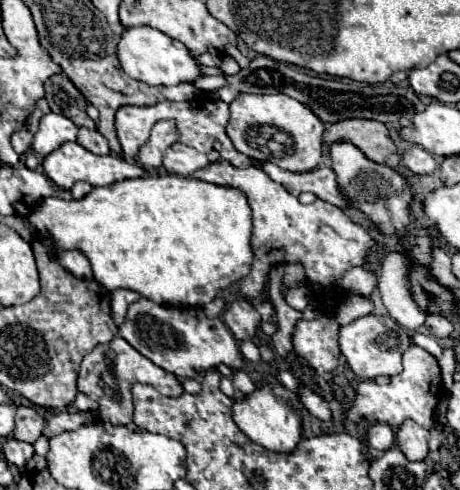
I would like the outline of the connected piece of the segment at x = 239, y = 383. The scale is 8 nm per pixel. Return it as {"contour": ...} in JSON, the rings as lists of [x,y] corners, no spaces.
{"contour":[[[235,370],[233,374],[233,388],[235,388],[235,398],[243,398],[245,394],[255,390],[255,384],[243,370]]]}

